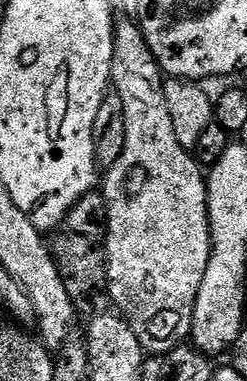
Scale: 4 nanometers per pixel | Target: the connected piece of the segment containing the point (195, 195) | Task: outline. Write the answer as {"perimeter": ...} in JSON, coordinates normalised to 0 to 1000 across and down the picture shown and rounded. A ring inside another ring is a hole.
{"perimeter":[[[470,50],[449,220],[506,289],[506,394],[490,394],[490,415],[474,415],[462,436],[429,444],[409,483],[417,522],[433,530],[425,756],[449,764],[494,837],[514,843],[538,877],[555,877],[579,916],[611,929],[721,913],[769,885],[781,814],[858,654],[830,451],[785,407],[717,373],[700,310],[684,310],[684,278],[668,268],[664,218],[668,192],[644,176],[619,131],[603,131],[575,73],[543,50]]]}

